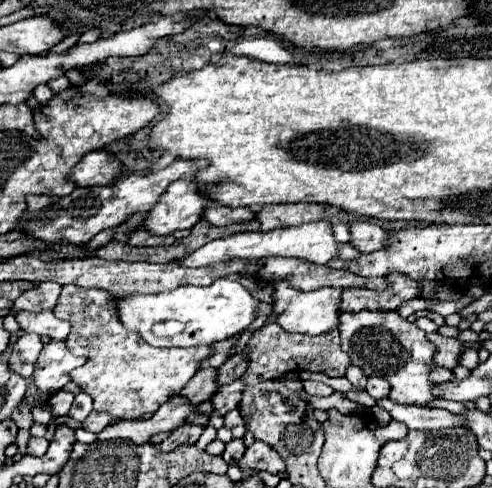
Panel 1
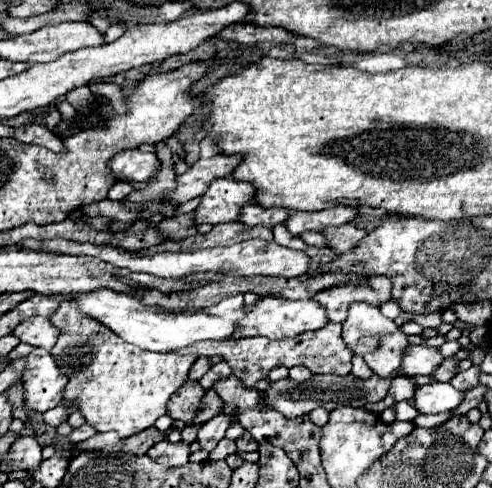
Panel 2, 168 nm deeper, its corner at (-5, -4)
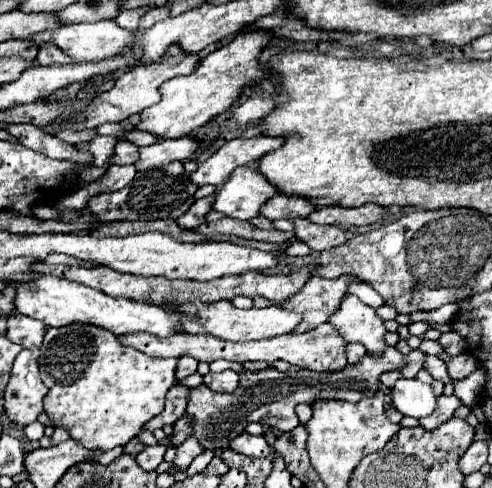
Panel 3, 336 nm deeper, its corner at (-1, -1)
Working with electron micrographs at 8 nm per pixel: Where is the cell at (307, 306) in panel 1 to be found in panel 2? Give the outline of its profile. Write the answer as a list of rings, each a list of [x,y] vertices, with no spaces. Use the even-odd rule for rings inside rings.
[[[261,297],[253,307],[245,307],[247,315],[245,319],[241,319],[241,327],[237,327],[237,335],[239,337],[255,337],[255,335],[263,335],[269,339],[285,339],[285,337],[297,337],[305,331],[317,331],[323,329],[329,319],[325,309],[315,301],[315,299],[305,299],[305,301],[291,301],[291,299],[283,299],[283,297]]]

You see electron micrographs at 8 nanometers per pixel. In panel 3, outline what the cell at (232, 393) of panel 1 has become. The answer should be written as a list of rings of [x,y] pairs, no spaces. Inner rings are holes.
[[[195,436],[187,438],[181,446],[177,446],[177,456],[175,456],[175,460],[173,460],[173,468],[175,468],[175,470],[187,470],[189,464],[193,462],[193,458],[199,456],[201,452],[203,452],[203,448],[201,448],[201,444],[197,442],[197,438],[195,438]]]

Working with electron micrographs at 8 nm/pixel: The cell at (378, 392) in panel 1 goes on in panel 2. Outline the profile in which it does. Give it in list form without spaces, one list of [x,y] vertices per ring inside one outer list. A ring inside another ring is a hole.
[[[397,375],[391,379],[391,387],[389,387],[389,395],[395,399],[395,401],[409,401],[413,399],[415,391],[413,391],[413,383],[409,383],[409,377],[403,377],[403,375]]]

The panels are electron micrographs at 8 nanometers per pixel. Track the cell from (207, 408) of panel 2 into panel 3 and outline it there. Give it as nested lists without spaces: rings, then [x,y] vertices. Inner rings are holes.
[[[181,418],[177,420],[177,424],[173,424],[173,436],[171,436],[171,442],[169,446],[179,446],[181,442],[185,442],[193,432],[193,426],[187,418]]]

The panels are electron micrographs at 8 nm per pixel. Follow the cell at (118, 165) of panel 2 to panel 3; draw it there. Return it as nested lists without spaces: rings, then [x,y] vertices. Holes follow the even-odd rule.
[[[193,136],[185,138],[157,138],[155,144],[141,148],[141,156],[135,162],[137,170],[151,170],[161,168],[173,160],[189,160],[195,150],[199,148],[199,140]]]

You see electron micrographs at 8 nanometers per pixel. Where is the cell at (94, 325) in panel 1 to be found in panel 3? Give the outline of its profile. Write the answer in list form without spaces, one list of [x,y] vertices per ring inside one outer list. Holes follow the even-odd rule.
[[[71,324],[65,328],[49,328],[39,354],[39,374],[43,384],[49,388],[43,410],[51,424],[65,428],[69,436],[91,450],[111,450],[125,446],[135,438],[141,428],[155,418],[165,402],[167,390],[175,384],[177,358],[151,358],[135,348],[117,342],[117,336],[89,324]]]

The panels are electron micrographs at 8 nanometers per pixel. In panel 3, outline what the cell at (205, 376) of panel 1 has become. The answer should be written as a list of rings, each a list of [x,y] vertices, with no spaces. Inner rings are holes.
[[[175,384],[167,396],[165,396],[165,408],[161,414],[157,414],[153,420],[149,420],[149,424],[145,424],[143,430],[157,430],[157,428],[163,428],[165,424],[175,424],[183,414],[185,414],[185,408],[187,408],[187,396],[189,396],[189,388],[187,386],[179,386]]]

